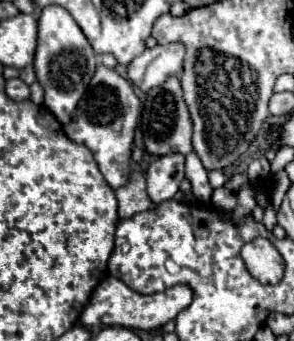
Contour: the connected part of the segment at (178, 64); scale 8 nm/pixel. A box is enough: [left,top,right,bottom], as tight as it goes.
[127,43,185,93]

